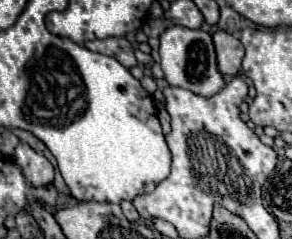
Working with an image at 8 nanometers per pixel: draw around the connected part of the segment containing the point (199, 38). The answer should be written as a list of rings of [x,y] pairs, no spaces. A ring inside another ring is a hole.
[[[173,25],[161,33],[159,41],[161,41],[161,47],[159,47],[161,69],[163,69],[169,85],[189,89],[201,97],[215,95],[217,91],[221,91],[225,87],[225,79],[217,67],[217,55],[215,55],[213,39],[207,31],[203,31],[203,29],[193,31],[193,29],[181,27],[181,25]]]

